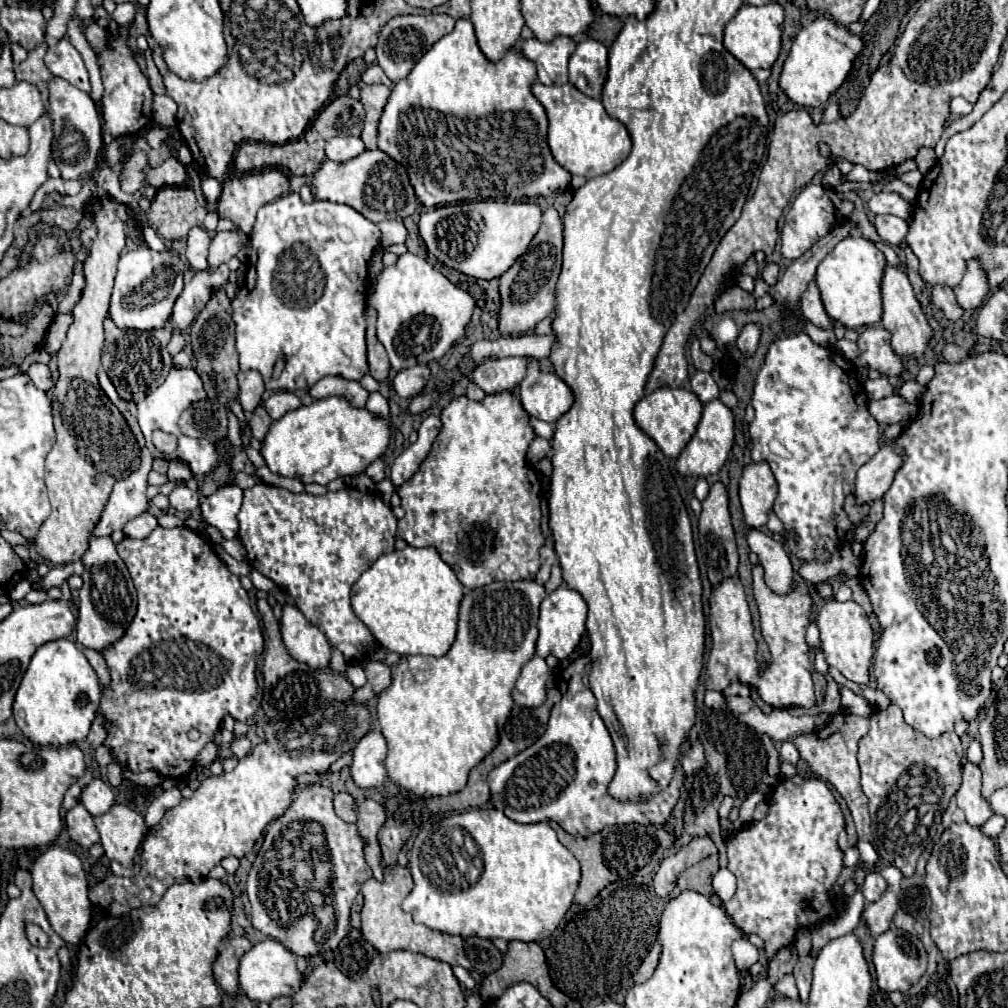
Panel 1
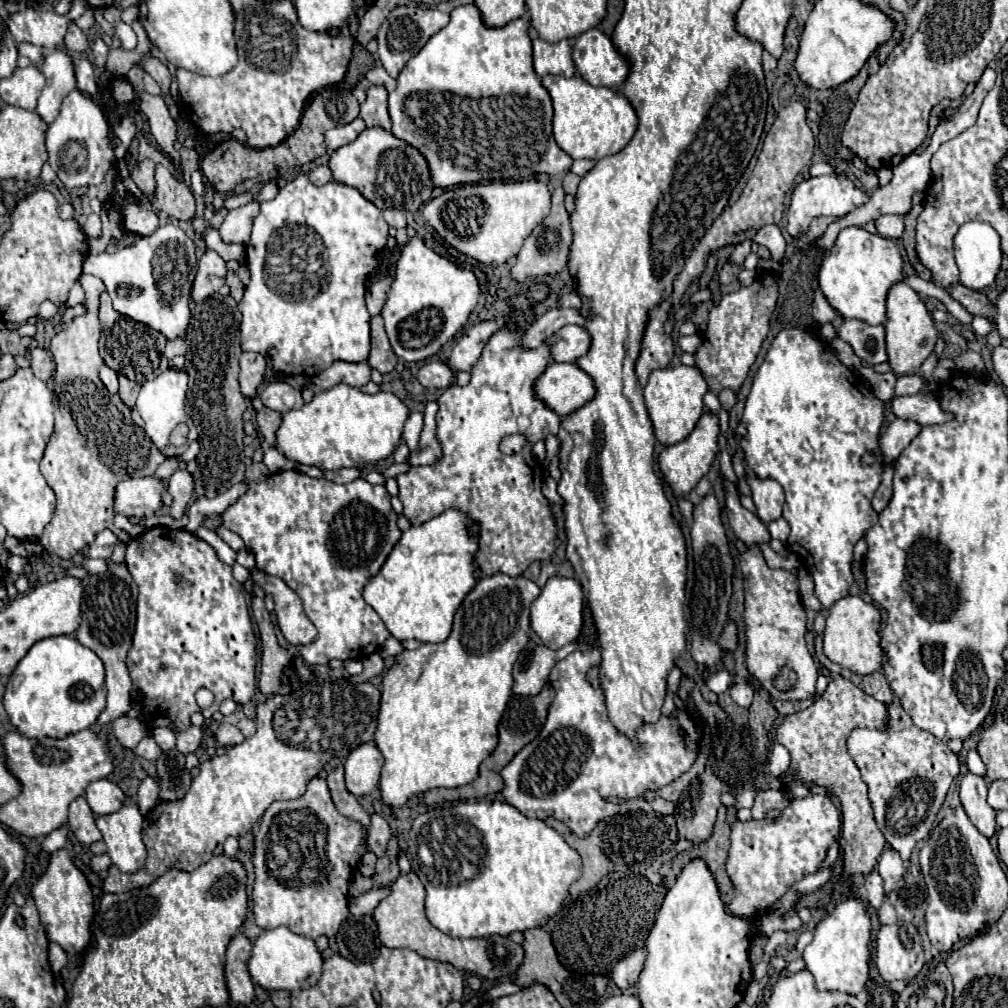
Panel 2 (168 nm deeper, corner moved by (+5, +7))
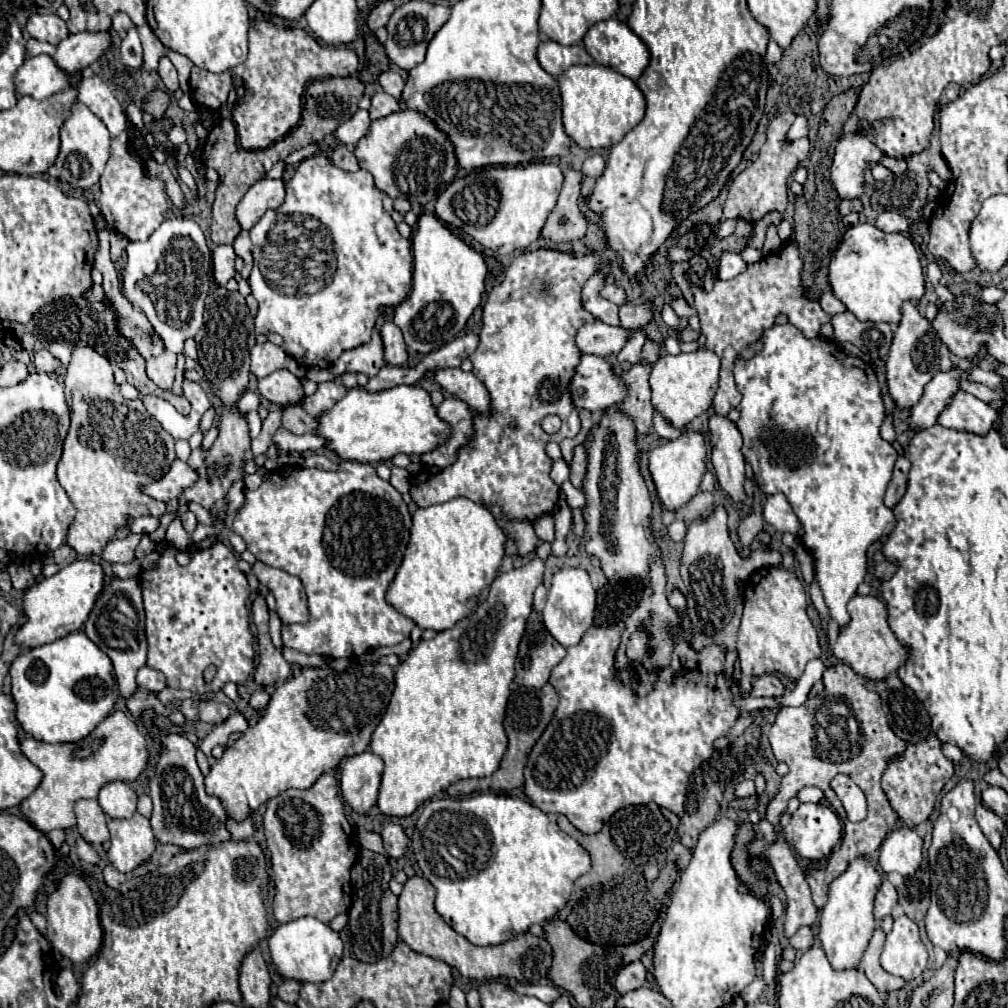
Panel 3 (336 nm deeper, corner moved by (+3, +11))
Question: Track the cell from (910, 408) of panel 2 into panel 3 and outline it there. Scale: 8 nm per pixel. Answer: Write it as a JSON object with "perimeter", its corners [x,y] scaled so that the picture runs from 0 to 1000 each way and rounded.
{"perimeter":[[[954,388],[946,392],[946,398],[942,398],[938,408],[931,416],[931,420],[940,426],[978,432],[982,426],[986,426],[990,416],[992,416],[992,410],[986,404]]]}

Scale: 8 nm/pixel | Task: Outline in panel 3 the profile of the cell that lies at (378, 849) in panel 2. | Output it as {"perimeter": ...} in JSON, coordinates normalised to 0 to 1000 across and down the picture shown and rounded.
{"perimeter":[[[385,816],[379,822],[379,832],[381,832],[381,840],[385,844],[387,850],[397,852],[403,846],[405,840],[405,830],[401,826],[401,822],[395,816]]]}

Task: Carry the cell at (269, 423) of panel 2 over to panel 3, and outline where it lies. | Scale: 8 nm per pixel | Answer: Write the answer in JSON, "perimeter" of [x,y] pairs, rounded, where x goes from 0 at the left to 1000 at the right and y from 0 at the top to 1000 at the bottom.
{"perimeter":[[[294,402],[294,404],[282,408],[282,412],[280,412],[280,424],[288,426],[290,430],[300,432],[300,430],[312,428],[315,424],[315,420],[298,402]]]}

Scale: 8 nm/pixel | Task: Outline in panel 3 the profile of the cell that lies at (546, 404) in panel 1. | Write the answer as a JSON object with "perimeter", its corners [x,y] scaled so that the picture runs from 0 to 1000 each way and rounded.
{"perimeter":[[[577,354],[567,378],[567,396],[573,406],[599,408],[615,402],[621,392],[623,384],[617,378],[617,364],[607,354]]]}

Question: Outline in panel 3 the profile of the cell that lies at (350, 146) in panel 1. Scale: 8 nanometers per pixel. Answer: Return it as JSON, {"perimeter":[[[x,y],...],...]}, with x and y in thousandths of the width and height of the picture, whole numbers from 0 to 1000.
{"perimeter":[[[355,108],[351,112],[351,116],[347,116],[343,122],[339,122],[335,128],[333,128],[333,136],[339,144],[343,146],[351,146],[367,128],[367,116],[365,116],[365,110],[361,108]]]}

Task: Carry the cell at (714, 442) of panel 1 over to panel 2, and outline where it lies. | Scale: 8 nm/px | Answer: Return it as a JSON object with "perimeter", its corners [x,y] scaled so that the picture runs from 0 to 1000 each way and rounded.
{"perimeter":[[[698,408],[698,412],[694,414],[694,418],[690,420],[688,428],[675,439],[661,443],[655,453],[653,453],[653,461],[655,467],[661,475],[661,479],[667,483],[667,487],[671,491],[681,491],[685,489],[690,479],[694,477],[694,473],[698,473],[704,467],[704,461],[712,449],[712,434],[714,434],[714,416],[710,410],[706,408]]]}

